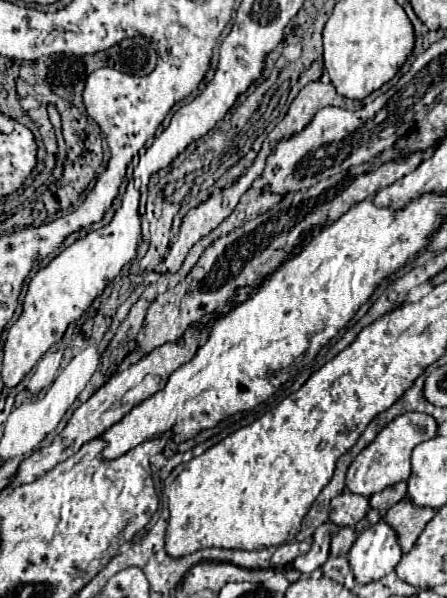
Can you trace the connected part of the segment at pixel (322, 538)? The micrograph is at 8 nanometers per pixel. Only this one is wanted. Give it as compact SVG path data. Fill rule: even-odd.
M331 522L319 526L317 532L313 534L311 550L303 556L297 556L291 566L297 568L301 574L311 574L313 570L321 568L325 564L325 560L329 558L329 542L331 542L331 536L335 532L337 532L337 526Z

